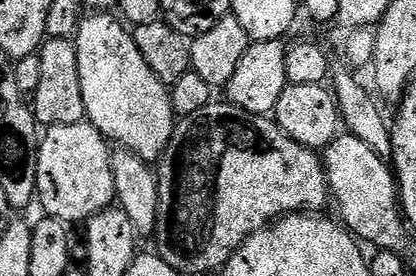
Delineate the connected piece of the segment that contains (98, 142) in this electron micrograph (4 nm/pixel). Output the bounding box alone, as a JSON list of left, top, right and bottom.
[36,122,114,224]

